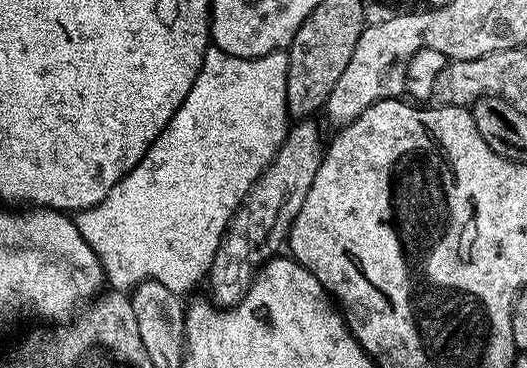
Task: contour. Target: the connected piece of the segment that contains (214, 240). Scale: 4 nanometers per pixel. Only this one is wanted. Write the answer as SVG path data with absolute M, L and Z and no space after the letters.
M217 48L207 49L202 58L202 67L188 92L188 96L182 102L182 106L172 116L172 120L162 129L162 134L150 145L150 150L136 164L134 170L128 171L121 180L108 192L108 196L90 210L77 211L74 224L80 236L84 238L96 254L102 265L102 271L106 273L106 282L109 289L114 292L130 292L145 280L156 281L162 284L172 293L186 296L186 293L209 275L216 252L222 243L222 236L226 232L226 225L232 220L232 216L242 205L242 201L248 196L248 192L254 187L254 181L266 170L266 166L276 156L276 152L286 139L288 129L288 115L286 112L286 89L288 88L288 60L285 56L271 56L269 58L233 58Z

